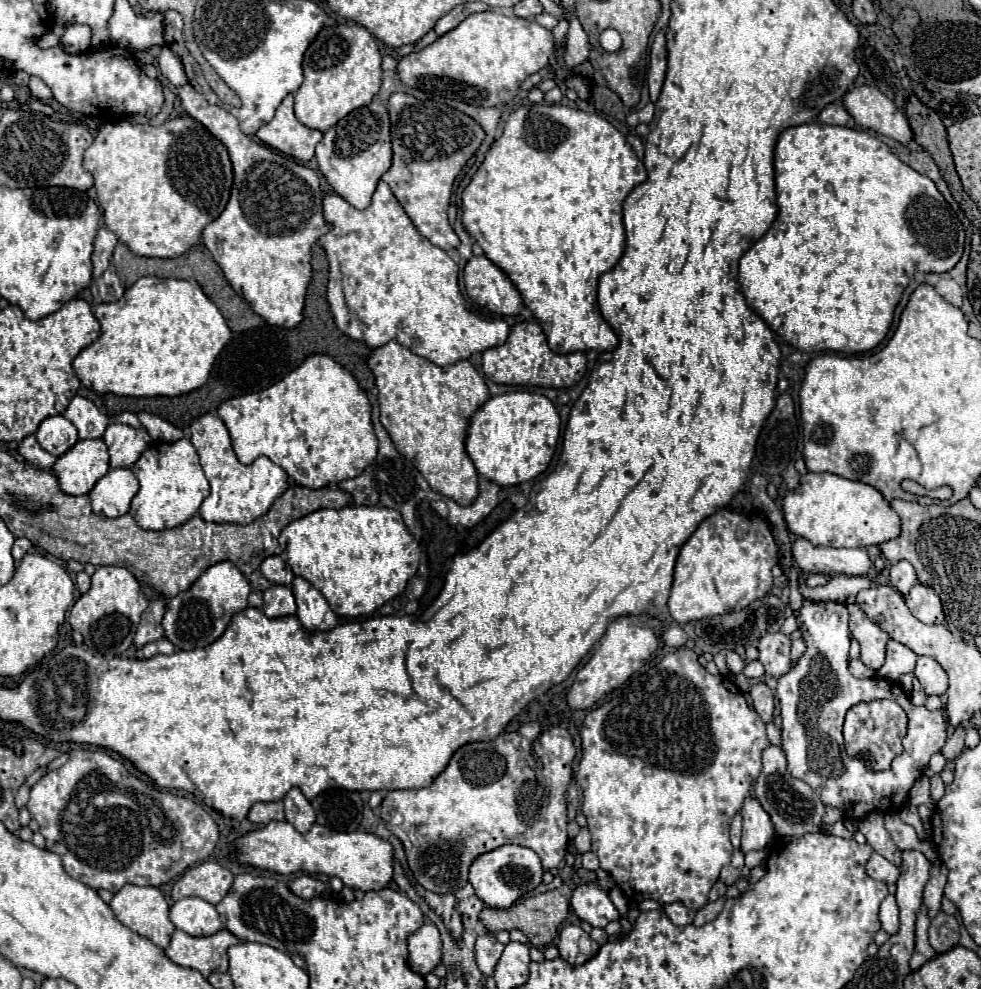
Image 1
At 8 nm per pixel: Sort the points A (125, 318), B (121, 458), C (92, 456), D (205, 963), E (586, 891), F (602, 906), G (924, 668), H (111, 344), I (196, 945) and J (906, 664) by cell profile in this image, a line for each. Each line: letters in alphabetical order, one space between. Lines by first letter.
A H
B
C
D I
E F
G
J

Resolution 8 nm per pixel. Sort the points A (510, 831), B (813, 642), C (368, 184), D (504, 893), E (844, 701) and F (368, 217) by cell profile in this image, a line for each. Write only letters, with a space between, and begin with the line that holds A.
A
B E
C
D
F

